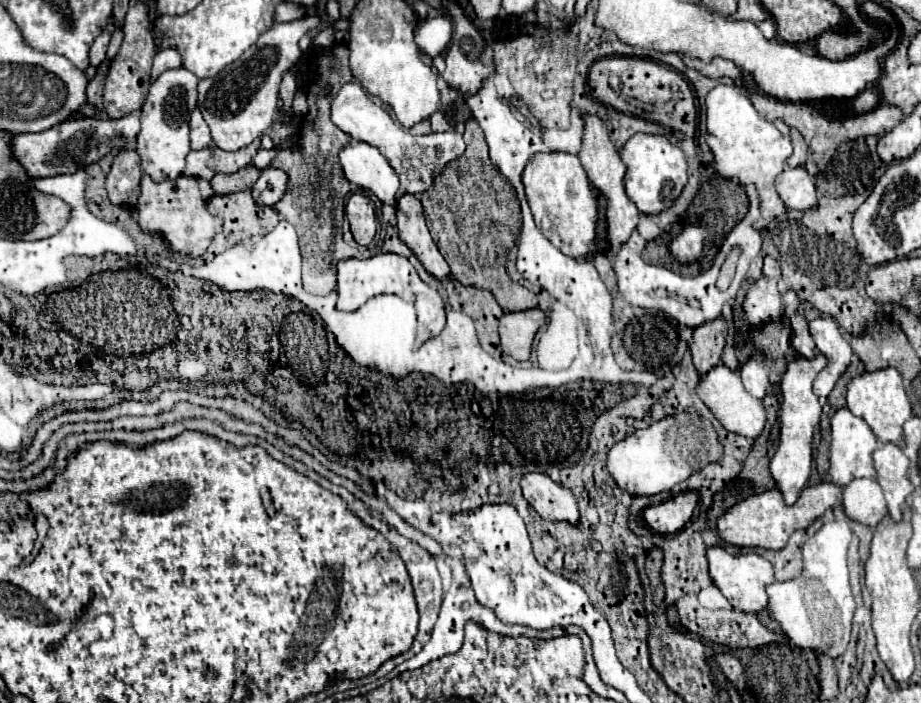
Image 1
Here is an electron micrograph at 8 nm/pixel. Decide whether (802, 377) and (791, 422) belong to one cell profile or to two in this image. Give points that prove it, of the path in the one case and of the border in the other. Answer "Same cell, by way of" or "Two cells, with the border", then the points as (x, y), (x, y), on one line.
Same cell, by way of (795, 400)

